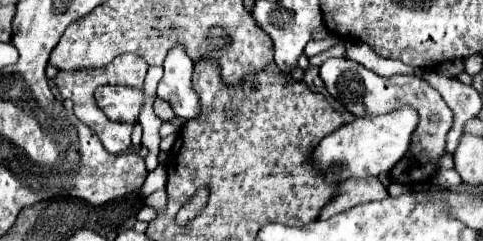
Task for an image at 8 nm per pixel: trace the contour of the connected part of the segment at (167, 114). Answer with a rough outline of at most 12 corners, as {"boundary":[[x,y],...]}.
{"boundary":[[158,97],[154,102],[163,123],[175,117],[170,105]]}

